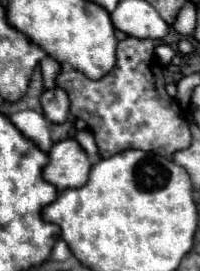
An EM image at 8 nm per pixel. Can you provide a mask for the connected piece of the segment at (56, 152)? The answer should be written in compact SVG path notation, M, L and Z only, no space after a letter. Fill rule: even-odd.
M75 139L57 141L49 151L49 163L43 169L43 179L59 191L83 187L87 183L91 161Z

